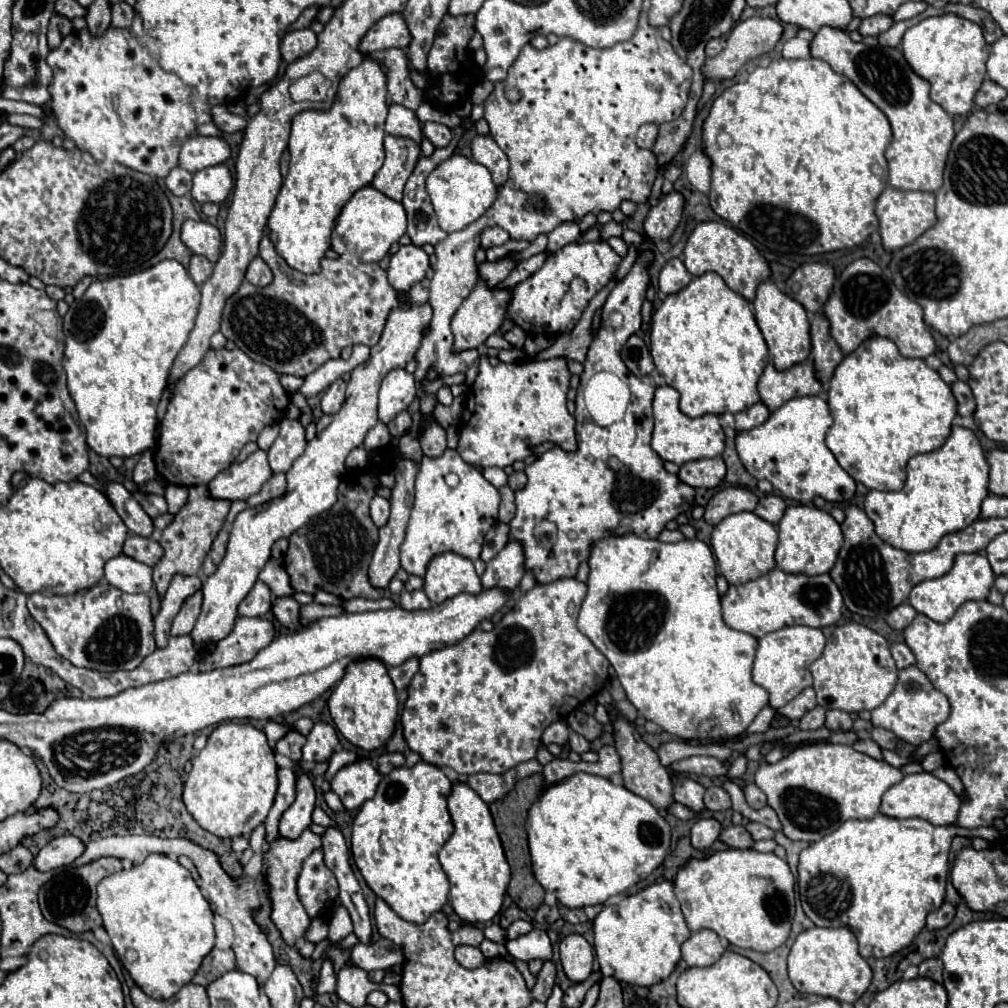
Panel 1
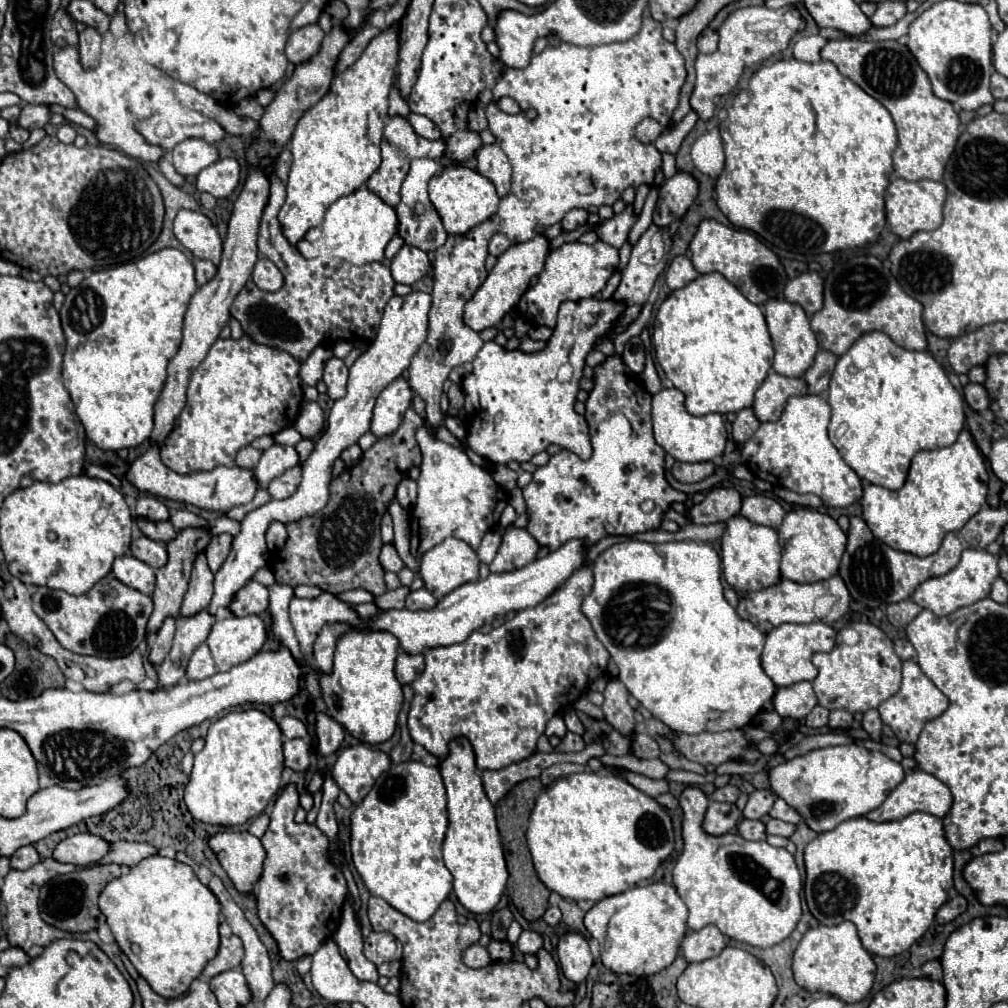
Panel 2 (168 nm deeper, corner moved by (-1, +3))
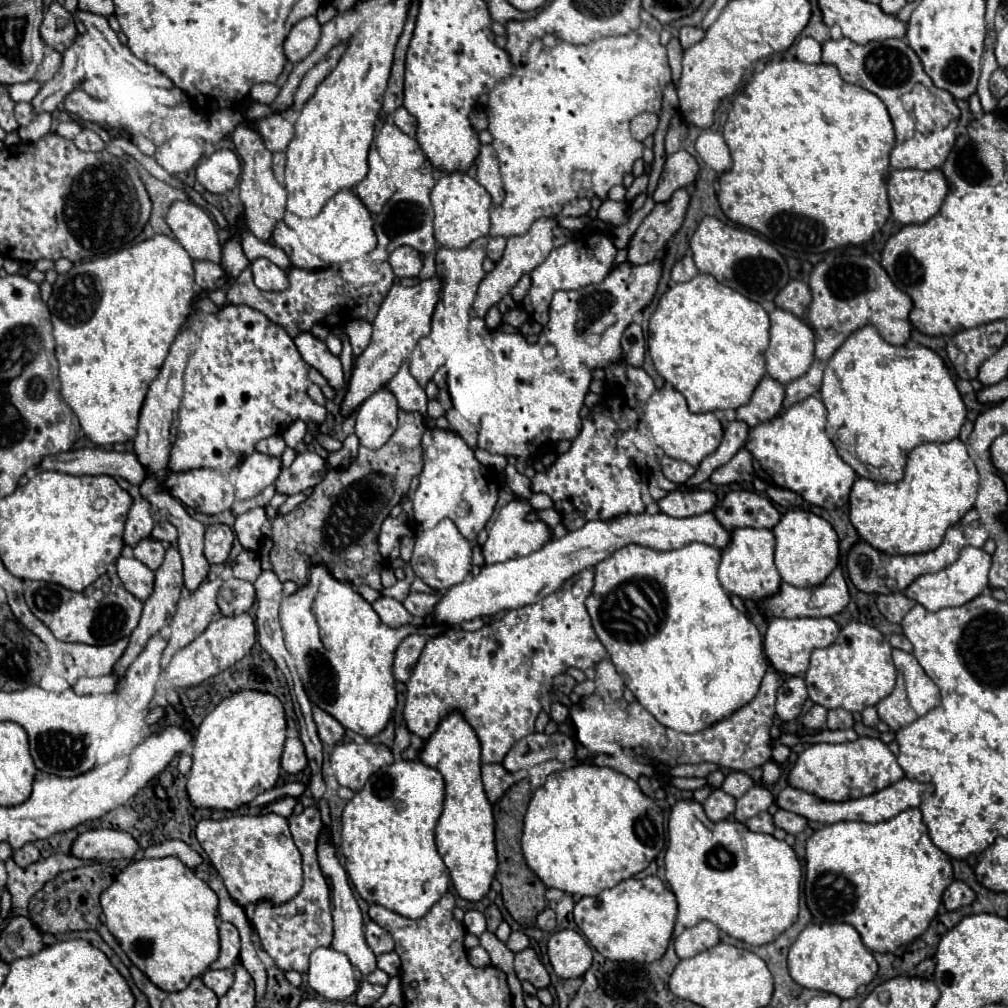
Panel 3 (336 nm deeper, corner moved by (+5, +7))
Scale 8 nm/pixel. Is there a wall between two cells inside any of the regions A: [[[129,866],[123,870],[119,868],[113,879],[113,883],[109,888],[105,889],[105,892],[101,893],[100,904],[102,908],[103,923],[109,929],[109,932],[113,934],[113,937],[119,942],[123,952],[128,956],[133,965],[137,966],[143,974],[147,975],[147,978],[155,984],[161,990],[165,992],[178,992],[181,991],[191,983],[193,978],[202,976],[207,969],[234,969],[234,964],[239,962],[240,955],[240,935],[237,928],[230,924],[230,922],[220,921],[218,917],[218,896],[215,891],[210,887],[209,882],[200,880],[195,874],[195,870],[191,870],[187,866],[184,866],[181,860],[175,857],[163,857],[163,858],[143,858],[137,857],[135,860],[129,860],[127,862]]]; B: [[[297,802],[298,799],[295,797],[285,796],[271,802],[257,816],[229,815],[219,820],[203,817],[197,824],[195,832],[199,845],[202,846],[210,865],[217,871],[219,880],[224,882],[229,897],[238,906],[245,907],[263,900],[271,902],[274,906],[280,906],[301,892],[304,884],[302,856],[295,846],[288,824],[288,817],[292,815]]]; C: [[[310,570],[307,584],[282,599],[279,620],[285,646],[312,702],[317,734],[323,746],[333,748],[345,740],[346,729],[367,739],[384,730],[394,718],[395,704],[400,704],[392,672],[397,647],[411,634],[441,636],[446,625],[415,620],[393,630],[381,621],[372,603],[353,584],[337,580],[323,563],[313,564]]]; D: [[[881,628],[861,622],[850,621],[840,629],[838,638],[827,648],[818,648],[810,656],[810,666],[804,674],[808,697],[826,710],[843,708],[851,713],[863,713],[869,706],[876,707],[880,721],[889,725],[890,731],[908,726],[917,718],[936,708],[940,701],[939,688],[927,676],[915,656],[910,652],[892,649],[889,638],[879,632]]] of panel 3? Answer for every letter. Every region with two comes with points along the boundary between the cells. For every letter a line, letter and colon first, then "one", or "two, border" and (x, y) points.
A: two, border (219, 920), (217, 922), (219, 953), (210, 964), (210, 968)
B: two, border (264, 811), (273, 811), (287, 818)
C: two, border (313, 706), (316, 705), (324, 709), (346, 728)
D: two, border (892, 649), (891, 658), (895, 668), (896, 682), (893, 689), (876, 706)

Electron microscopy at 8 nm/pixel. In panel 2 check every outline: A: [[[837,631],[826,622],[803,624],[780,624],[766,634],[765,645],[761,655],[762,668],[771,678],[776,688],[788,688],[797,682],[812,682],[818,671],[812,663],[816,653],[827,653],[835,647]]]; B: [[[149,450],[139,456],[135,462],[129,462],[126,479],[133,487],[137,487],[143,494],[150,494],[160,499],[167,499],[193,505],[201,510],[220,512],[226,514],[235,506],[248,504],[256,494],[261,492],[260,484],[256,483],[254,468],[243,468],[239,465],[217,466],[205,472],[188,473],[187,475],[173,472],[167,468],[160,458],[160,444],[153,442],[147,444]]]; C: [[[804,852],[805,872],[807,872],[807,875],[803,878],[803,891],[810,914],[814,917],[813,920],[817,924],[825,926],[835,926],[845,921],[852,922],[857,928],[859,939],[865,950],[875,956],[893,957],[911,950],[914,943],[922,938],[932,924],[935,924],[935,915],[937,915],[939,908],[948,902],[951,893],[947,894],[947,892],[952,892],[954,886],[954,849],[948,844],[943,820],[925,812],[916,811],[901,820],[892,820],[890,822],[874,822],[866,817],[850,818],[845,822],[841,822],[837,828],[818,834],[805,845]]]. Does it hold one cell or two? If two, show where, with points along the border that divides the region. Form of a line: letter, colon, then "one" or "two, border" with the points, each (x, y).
A: one
B: one
C: one

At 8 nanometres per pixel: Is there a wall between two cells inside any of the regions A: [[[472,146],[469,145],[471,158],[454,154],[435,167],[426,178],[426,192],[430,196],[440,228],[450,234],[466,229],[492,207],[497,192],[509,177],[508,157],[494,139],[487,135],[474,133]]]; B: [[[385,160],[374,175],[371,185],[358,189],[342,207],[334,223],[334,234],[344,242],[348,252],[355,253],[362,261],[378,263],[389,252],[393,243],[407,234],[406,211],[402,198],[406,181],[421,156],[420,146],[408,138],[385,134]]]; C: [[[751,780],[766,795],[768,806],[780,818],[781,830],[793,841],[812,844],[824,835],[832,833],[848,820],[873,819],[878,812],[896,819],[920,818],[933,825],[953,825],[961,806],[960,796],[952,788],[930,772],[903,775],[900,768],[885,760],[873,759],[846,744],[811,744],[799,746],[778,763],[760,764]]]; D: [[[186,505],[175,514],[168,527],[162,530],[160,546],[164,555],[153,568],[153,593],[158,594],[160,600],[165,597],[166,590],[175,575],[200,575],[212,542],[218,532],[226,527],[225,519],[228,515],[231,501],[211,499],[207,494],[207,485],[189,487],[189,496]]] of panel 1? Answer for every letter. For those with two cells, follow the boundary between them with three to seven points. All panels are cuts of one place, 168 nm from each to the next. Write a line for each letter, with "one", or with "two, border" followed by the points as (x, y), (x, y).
A: two, border (471, 158), (479, 162), (490, 173), (491, 179), (498, 188)
B: two, border (370, 185), (385, 194), (400, 202)
C: two, border (905, 776), (881, 797), (880, 810)
D: one

